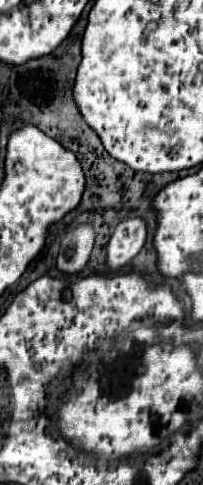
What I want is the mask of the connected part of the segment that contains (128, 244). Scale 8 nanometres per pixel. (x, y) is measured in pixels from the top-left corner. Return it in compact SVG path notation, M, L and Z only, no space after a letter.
M143 219L121 221L107 245L107 269L117 271L125 267L143 247L147 239L147 229Z

